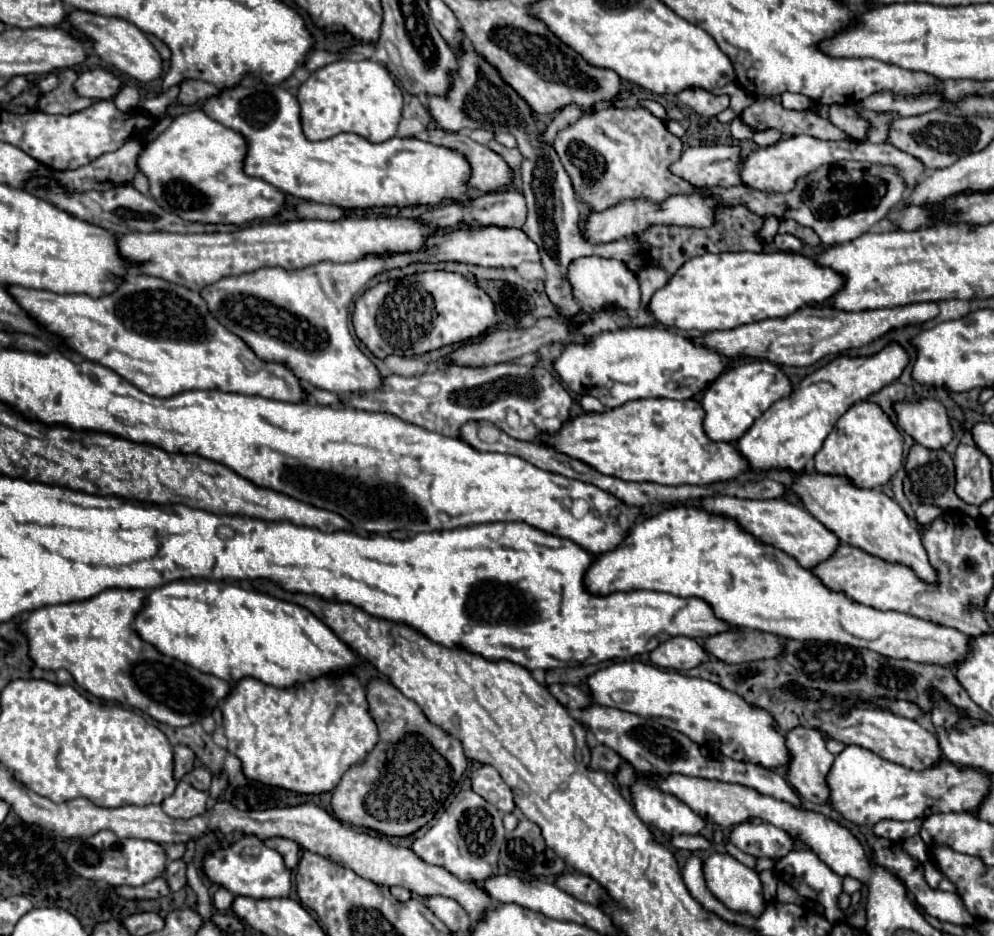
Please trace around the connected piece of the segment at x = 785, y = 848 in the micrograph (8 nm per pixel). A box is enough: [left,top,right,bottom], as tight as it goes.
[730,822,794,858]

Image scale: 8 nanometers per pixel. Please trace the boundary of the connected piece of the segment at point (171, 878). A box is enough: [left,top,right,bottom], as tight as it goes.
[164,860,186,892]

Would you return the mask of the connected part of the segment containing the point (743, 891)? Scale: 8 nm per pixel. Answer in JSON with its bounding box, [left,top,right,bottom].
[704,852,764,916]

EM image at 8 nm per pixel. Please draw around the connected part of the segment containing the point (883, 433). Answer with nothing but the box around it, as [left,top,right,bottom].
[814,402,902,488]

